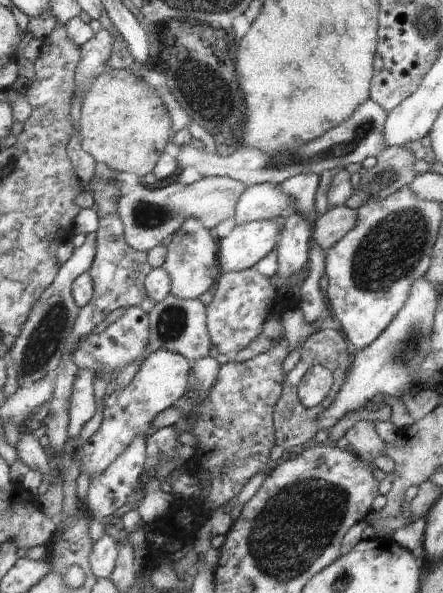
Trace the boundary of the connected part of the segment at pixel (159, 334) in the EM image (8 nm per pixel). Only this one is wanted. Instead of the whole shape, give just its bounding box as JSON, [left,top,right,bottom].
[141,295,214,360]

